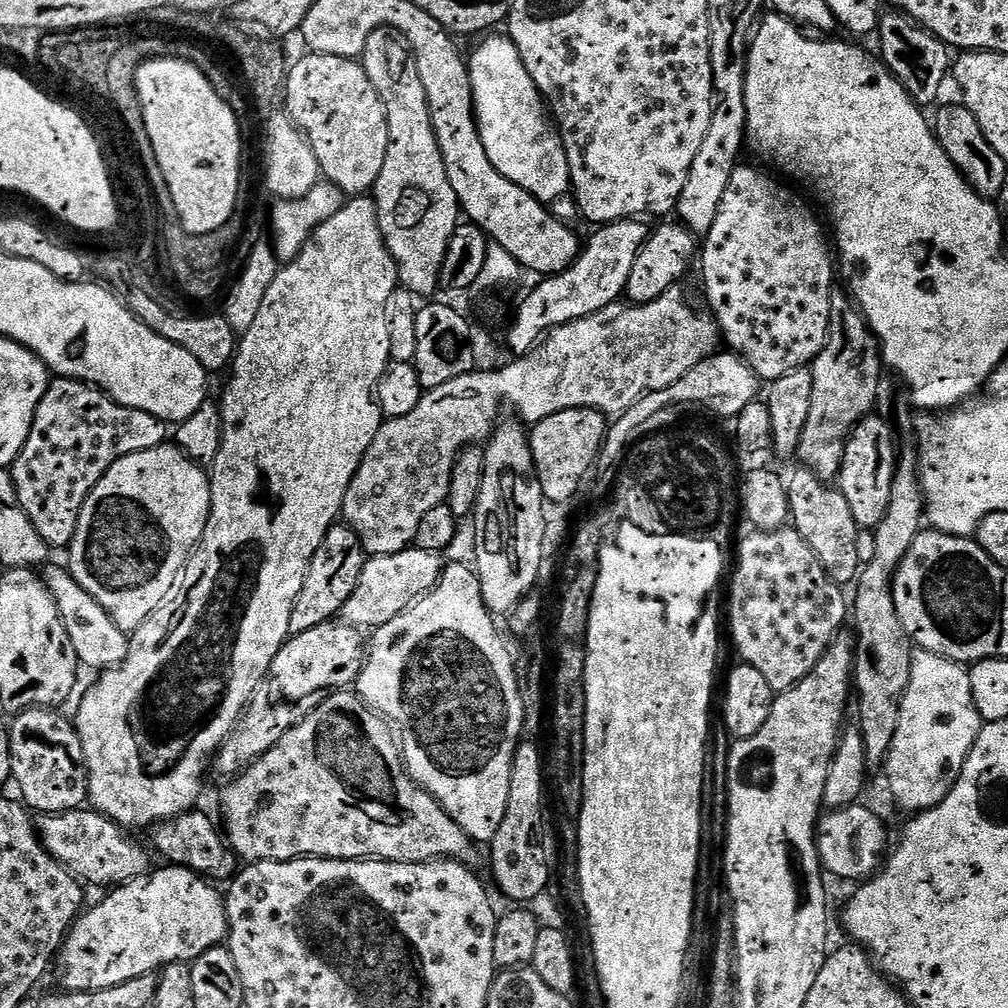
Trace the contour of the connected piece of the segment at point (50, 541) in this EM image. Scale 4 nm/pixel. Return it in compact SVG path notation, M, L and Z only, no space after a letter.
M53 379L46 394L42 394L42 402L38 402L38 410L34 414L34 422L26 438L26 446L22 446L10 469L14 490L18 494L18 506L26 510L26 518L30 518L34 530L38 530L42 542L46 542L49 549L67 549L74 538L74 530L78 530L82 506L94 490L94 486L98 486L106 470L110 470L114 462L130 454L156 448L165 443L169 436L169 425L154 418L154 414L146 414L146 410L122 406L113 396L108 396L83 380Z

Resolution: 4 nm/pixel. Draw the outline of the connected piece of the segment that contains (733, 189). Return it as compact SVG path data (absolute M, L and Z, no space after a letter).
M737 166L734 170L734 174L730 178L730 186L726 186L726 195L722 197L722 206L718 206L718 218L714 218L714 226L710 226L710 230L703 237L704 240L704 253L699 253L698 256L698 268L700 264L700 268L704 271L704 296L708 299L708 304L706 304L707 311L712 313L712 317L716 319L716 327L718 329L719 335L722 337L723 343L724 340L729 349L735 352L737 356L743 356L744 361L753 368L756 372L757 376L760 377L761 381L771 382L773 380L777 380L778 378L782 378L782 374L790 374L790 370L794 370L795 368L803 368L805 366L811 365L812 361L816 359L816 355L819 354L820 351L824 349L826 346L826 342L828 341L828 327L830 326L830 318L832 317L832 297L834 295L834 289L832 289L832 260L834 264L834 252L830 247L830 240L824 237L824 228L820 225L820 220L818 217L812 213L812 208L807 204L806 201L803 200L802 197L799 196L798 193L795 192L792 188L787 188L786 185L783 184L780 180L775 180L774 177L771 176L773 173L771 171L763 172L760 168L744 168L745 166Z

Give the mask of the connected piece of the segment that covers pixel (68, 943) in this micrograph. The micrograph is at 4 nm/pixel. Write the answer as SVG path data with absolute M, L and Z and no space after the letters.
M153 867L147 874L113 887L109 891L112 893L101 904L81 911L76 917L54 957L54 976L56 972L63 991L106 990L106 986L118 986L118 982L130 982L130 978L155 973L166 964L187 964L206 954L206 950L219 948L225 943L228 910L221 889L219 892L215 883L197 876L188 868L163 867Z

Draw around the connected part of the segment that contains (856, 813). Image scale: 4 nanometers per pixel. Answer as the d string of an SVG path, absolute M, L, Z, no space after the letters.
M857 802L845 808L834 808L825 811L816 822L816 849L820 855L823 871L829 877L832 875L840 880L856 880L855 882L871 880L883 868L884 861L890 852L888 828L884 825L883 818L876 816L875 810L867 808L864 802Z

